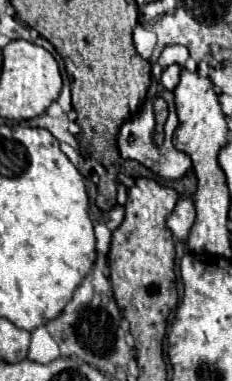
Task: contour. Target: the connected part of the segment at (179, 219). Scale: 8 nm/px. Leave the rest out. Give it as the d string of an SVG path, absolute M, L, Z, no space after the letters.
M181 196L173 214L167 218L167 226L171 228L173 236L179 238L179 240L185 240L191 226L195 222L195 206L193 206L193 200L191 196Z

